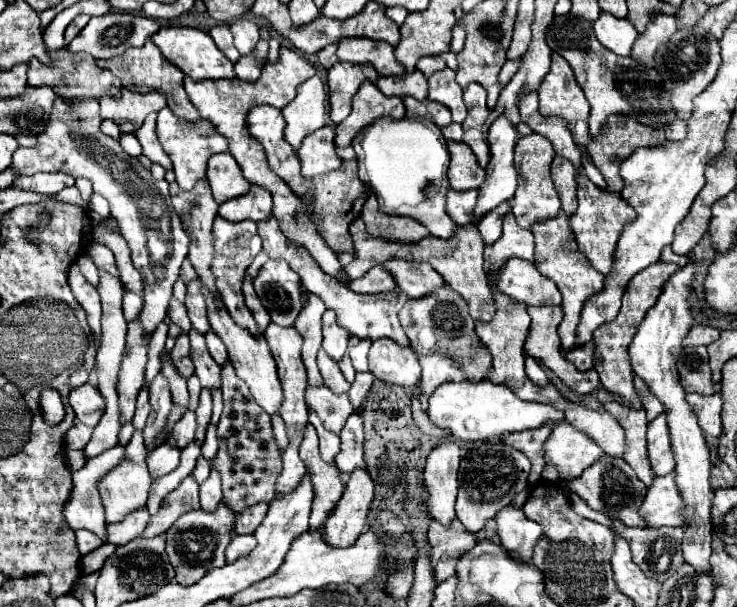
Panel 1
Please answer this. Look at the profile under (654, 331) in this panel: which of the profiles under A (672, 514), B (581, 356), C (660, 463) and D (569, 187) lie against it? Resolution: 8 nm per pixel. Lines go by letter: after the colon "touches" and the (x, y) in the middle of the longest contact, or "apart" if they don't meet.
A: touches (680, 497)
B: apart
C: touches (669, 441)
D: apart

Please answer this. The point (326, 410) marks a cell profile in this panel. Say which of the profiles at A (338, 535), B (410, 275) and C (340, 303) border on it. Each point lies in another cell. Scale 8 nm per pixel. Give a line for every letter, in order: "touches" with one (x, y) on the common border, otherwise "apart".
A: apart
B: apart
C: apart

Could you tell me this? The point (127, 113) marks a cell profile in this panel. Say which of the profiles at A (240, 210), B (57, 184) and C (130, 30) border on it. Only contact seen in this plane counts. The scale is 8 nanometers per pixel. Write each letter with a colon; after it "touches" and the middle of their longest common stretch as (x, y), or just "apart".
A: apart
B: apart
C: apart

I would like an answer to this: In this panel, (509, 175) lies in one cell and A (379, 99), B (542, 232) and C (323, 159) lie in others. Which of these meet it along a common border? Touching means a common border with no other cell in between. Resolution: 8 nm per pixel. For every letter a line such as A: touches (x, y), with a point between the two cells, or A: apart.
A: apart
B: apart
C: apart

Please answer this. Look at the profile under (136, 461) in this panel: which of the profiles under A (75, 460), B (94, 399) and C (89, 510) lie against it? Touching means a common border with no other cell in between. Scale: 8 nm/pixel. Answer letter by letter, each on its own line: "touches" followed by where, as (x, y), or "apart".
A: apart
B: apart
C: touches (98, 490)

